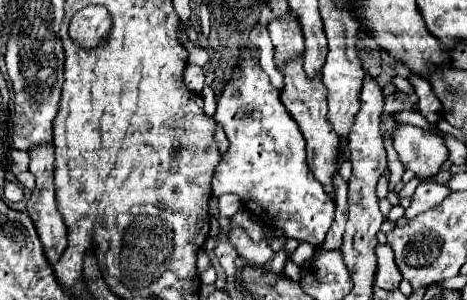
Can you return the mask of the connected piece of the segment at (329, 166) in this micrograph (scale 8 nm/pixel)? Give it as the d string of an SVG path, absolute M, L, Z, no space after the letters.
M302 55L294 61L288 61L282 65L284 75L284 89L280 91L280 101L292 115L292 119L298 123L304 139L306 139L306 153L308 153L308 165L314 173L314 177L328 189L328 195L332 197L332 175L336 171L336 157L338 157L338 135L332 129L328 121L328 105L326 105L326 87L322 83L322 75L308 77L302 69Z

